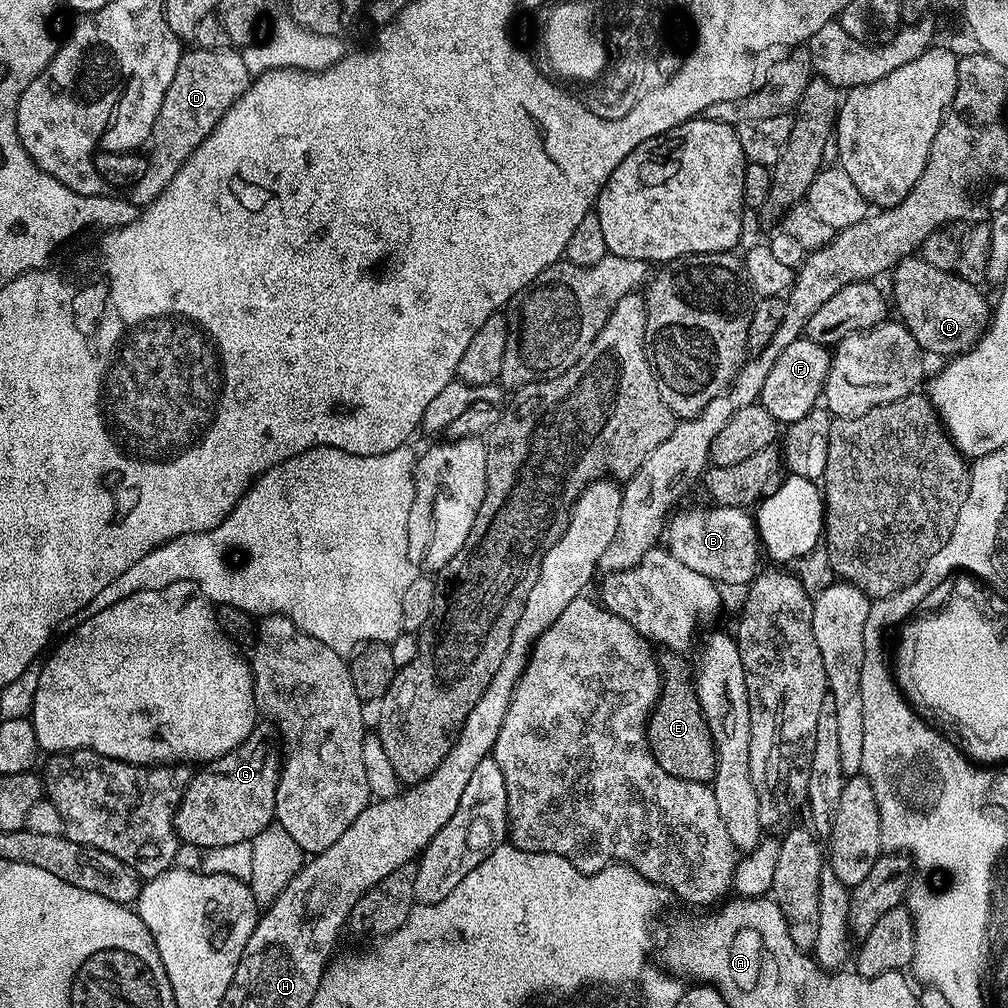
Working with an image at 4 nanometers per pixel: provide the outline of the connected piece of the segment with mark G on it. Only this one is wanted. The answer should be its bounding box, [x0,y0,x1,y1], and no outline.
[174,730,282,850]

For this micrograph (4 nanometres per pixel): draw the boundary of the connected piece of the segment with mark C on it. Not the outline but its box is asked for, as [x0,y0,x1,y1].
[890,254,990,358]

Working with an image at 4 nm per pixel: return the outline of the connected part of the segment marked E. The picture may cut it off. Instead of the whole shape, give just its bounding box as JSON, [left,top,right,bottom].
[648,652,715,784]

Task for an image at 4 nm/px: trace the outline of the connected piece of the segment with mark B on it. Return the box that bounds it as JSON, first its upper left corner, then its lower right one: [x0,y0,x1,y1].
[666,507,762,585]

